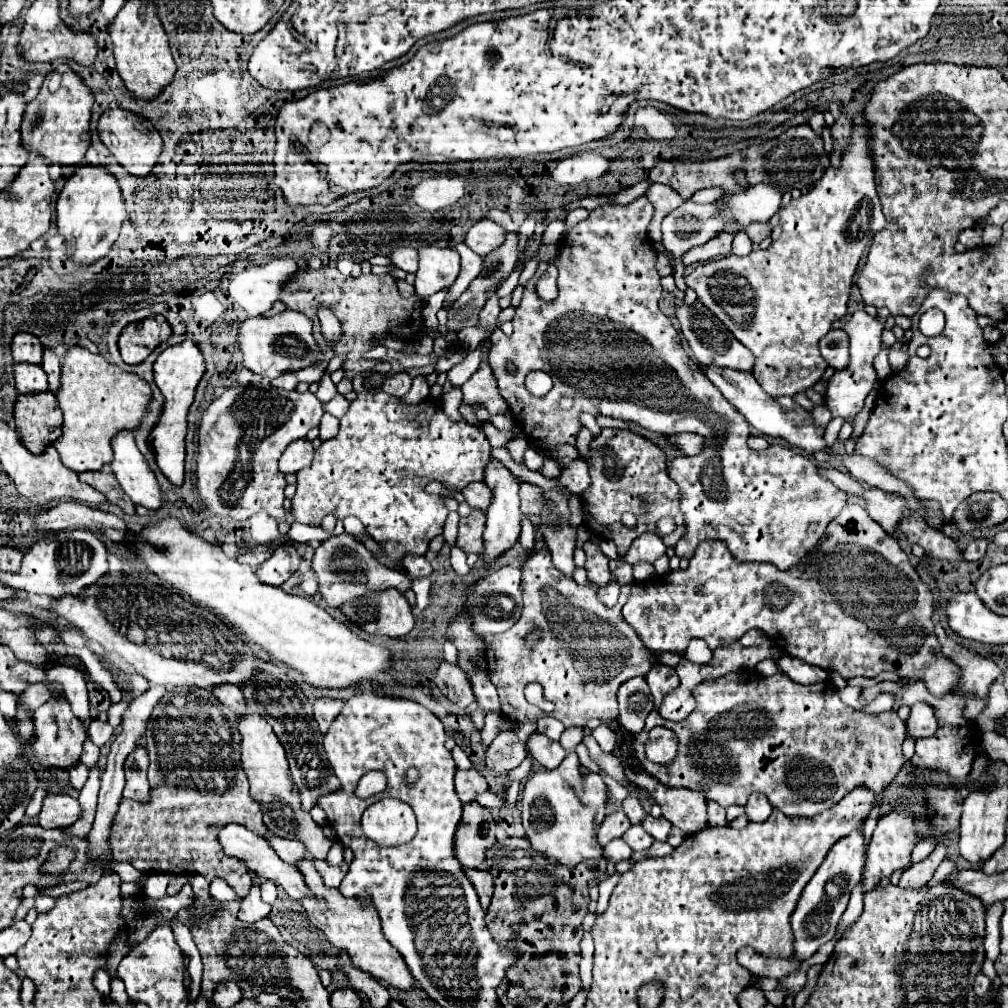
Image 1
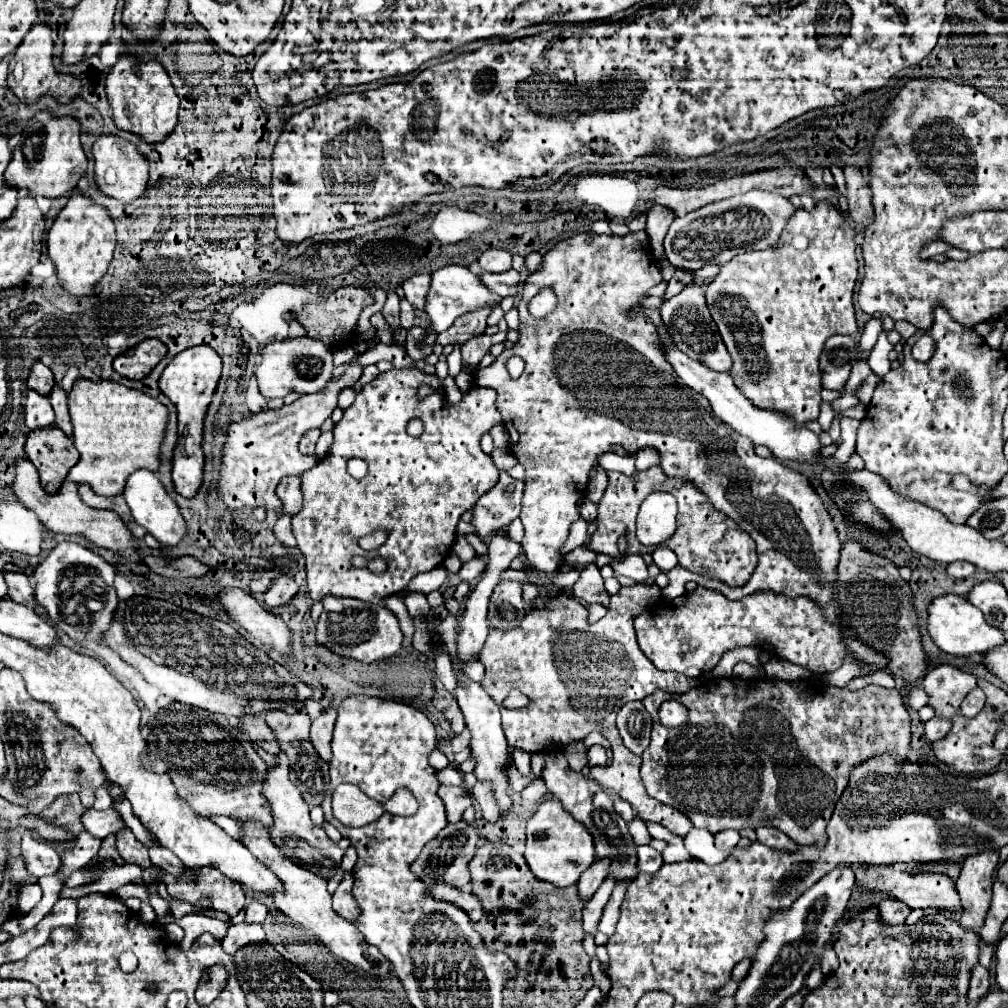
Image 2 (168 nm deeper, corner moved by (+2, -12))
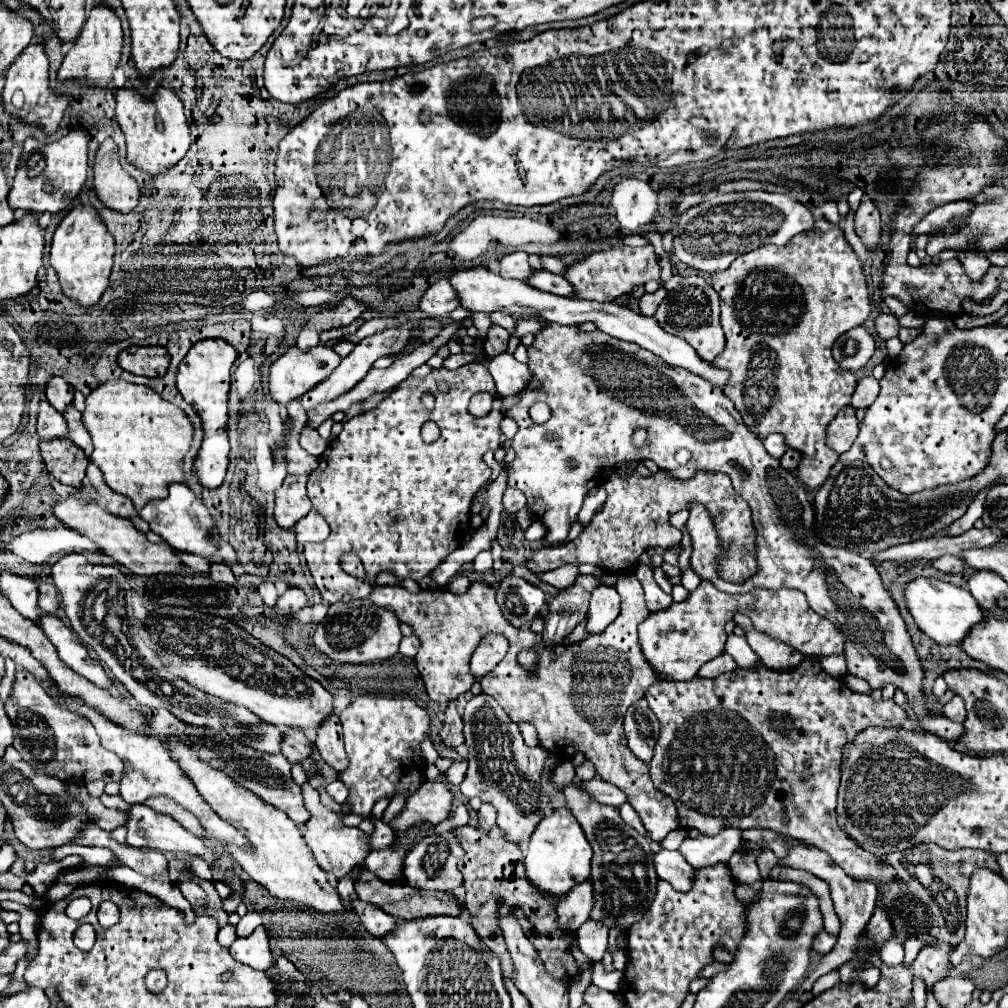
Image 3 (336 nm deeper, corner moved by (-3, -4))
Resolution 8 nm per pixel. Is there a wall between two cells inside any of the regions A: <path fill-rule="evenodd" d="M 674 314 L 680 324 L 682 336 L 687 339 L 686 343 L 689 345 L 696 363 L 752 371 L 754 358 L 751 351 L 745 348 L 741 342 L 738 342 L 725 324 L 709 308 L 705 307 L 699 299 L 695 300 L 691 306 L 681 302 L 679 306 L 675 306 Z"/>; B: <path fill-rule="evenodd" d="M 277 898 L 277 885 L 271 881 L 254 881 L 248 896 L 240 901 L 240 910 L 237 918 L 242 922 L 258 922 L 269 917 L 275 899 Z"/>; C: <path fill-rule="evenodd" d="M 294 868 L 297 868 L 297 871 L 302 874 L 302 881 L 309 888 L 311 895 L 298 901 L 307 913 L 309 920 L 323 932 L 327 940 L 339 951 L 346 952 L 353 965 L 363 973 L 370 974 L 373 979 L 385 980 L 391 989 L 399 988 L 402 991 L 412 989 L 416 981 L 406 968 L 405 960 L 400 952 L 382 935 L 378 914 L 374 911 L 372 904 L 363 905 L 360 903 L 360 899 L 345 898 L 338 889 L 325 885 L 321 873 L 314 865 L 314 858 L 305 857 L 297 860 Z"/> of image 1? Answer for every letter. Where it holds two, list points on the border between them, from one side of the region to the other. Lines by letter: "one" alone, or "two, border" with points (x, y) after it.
A: one
B: two, border (259, 882), (260, 897), (273, 905)
C: one

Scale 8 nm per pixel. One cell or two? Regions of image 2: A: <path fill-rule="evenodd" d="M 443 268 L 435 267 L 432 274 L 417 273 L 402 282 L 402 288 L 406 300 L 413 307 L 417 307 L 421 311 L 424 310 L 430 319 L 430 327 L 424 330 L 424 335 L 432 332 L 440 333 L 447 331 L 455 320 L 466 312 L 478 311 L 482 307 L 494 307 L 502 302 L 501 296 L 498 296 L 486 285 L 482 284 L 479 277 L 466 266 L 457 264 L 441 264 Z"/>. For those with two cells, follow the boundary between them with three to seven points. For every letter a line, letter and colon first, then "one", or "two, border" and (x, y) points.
A: two, border (430, 274), (430, 281), (424, 299), (424, 309)

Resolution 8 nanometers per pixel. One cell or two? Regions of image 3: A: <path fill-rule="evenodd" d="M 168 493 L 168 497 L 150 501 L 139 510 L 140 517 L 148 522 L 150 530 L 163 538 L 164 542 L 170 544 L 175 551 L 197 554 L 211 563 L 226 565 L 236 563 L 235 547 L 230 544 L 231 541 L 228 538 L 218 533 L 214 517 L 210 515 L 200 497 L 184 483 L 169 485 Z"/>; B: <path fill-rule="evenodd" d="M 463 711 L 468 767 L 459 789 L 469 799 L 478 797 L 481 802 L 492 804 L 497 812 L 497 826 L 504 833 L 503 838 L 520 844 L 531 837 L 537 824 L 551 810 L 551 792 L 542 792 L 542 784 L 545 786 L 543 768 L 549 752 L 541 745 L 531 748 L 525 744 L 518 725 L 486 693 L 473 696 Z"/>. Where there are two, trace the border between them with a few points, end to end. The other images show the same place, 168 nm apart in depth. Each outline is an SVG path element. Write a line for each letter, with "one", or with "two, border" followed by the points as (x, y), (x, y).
A: one
B: one

